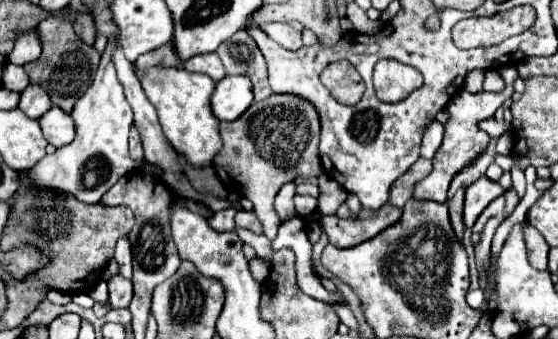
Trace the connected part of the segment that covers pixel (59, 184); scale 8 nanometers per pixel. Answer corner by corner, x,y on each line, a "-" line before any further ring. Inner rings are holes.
111,46
105,48
99,70
95,74
95,82
75,102
71,118
75,122
75,140
69,146
59,148
55,154
45,156
39,164
35,164
27,172
27,184
59,194
71,194
85,204
97,204
101,196
119,180
119,176
123,176
123,172
143,168
147,164
145,160
133,160
129,156
127,138
129,138
129,128
133,126
133,110
125,100
125,94
115,74
115,66
111,64
-
95,164
97,170
103,172
103,178
99,186
89,190
83,186
83,176
89,170
89,166

